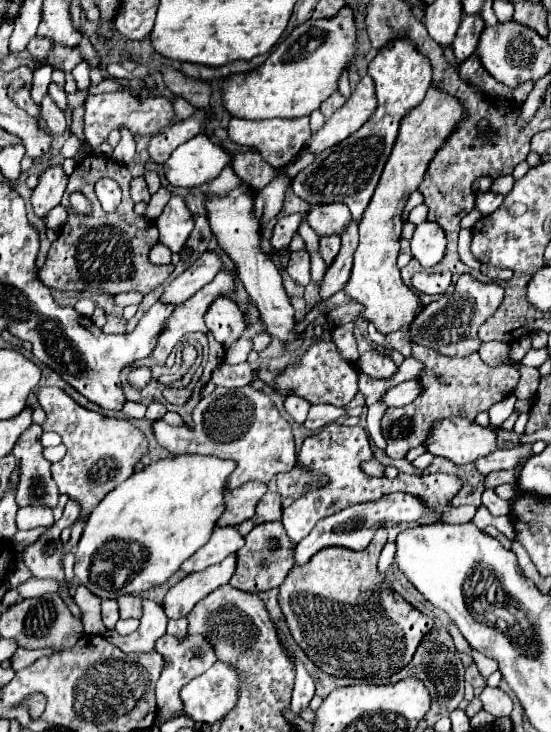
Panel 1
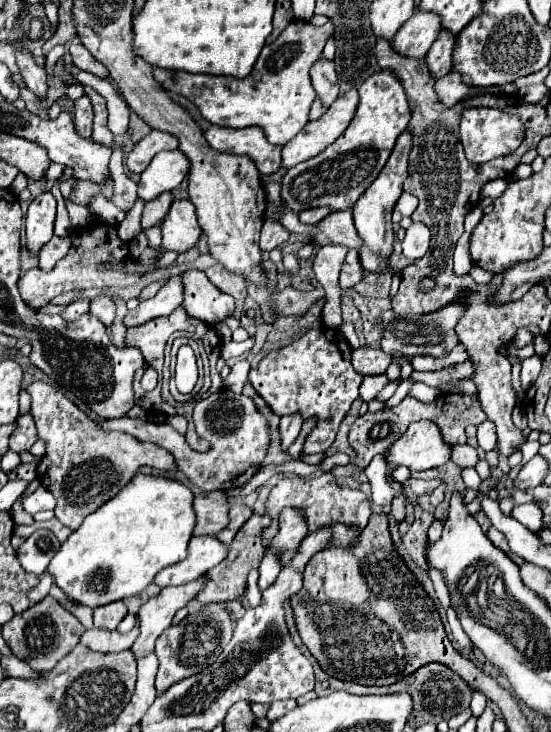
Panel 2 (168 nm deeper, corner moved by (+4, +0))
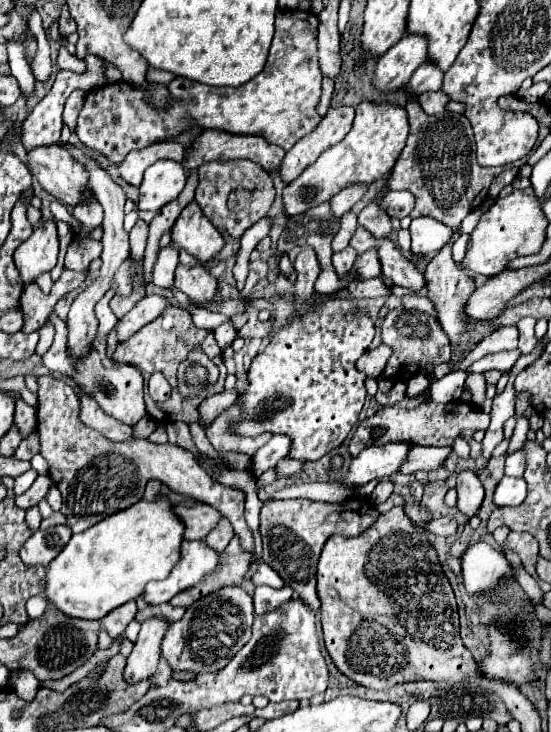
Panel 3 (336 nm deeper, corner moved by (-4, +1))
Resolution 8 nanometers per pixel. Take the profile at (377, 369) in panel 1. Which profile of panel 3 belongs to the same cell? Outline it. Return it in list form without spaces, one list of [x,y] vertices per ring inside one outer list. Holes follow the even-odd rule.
[[[380,345],[376,349],[364,351],[364,355],[356,361],[356,369],[366,373],[368,377],[380,377],[388,359],[392,355],[392,349],[388,345]]]

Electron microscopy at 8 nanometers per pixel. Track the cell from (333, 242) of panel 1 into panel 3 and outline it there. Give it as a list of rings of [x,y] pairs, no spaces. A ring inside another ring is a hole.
[[[346,247],[344,251],[332,255],[332,265],[334,265],[334,271],[338,273],[338,277],[346,277],[350,273],[350,269],[356,261],[356,255],[358,253],[352,247]]]

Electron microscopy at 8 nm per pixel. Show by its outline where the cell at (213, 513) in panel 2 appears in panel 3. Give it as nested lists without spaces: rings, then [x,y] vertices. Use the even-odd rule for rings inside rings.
[[[194,499],[176,503],[176,513],[186,525],[184,539],[204,539],[206,533],[210,533],[222,519],[220,513],[216,513],[216,509]]]

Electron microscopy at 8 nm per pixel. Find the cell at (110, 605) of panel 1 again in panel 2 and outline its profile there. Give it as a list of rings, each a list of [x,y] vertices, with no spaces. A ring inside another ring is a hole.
[[[112,602],[108,606],[98,606],[94,610],[94,626],[106,628],[106,630],[116,630],[116,626],[122,622],[126,612],[128,610],[126,610],[124,602]]]

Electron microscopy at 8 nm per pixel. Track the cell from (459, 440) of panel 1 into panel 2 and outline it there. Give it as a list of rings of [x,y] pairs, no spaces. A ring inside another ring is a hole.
[[[434,422],[410,424],[404,436],[400,436],[386,450],[386,466],[394,470],[398,466],[410,468],[410,472],[420,472],[446,464],[450,458],[450,444],[444,444],[440,430]]]

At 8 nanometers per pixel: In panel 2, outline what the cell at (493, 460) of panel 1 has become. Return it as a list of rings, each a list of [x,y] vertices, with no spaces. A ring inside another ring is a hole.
[[[456,444],[450,450],[450,460],[456,462],[458,466],[476,466],[478,456],[476,456],[476,450],[472,446],[468,446],[468,444]]]

